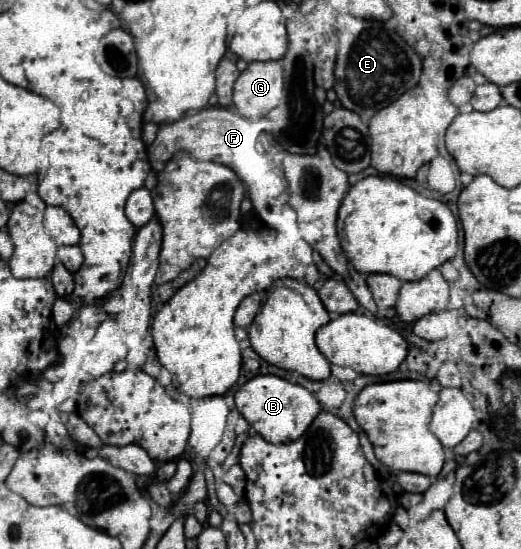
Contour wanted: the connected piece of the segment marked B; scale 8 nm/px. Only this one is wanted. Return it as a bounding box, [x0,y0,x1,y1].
[236,375,320,443]

